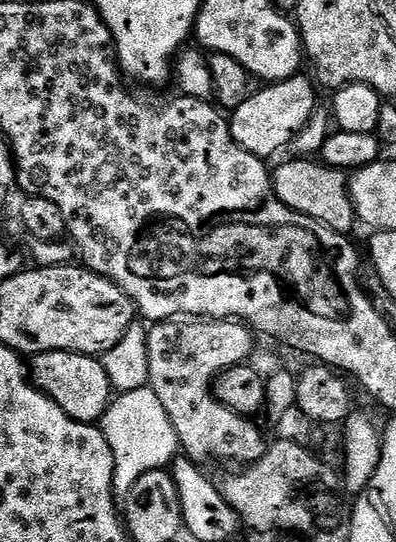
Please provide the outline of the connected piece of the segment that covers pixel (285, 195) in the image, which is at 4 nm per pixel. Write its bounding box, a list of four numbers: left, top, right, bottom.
[272,159,355,234]

